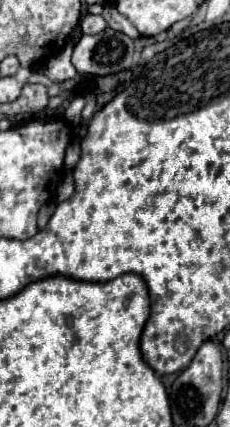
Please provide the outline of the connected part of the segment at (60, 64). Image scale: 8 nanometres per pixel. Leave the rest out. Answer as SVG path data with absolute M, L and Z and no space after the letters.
M69 43L67 47L63 47L47 65L47 77L55 83L61 83L61 81L67 81L71 77L77 75L73 63L71 63L71 55L73 55L73 45Z

